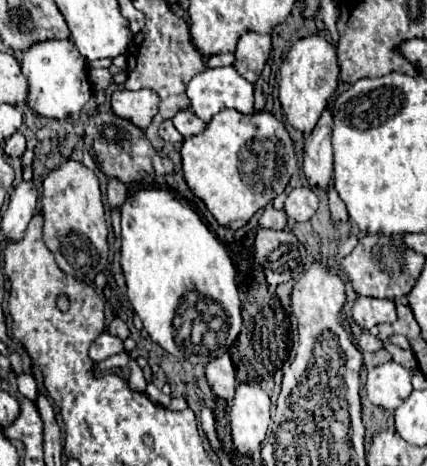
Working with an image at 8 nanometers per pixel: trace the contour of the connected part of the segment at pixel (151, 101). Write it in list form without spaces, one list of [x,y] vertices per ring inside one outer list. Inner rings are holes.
[[[149,89],[139,91],[115,91],[111,97],[111,109],[115,115],[129,119],[133,125],[147,129],[151,119],[157,115],[159,97]]]

